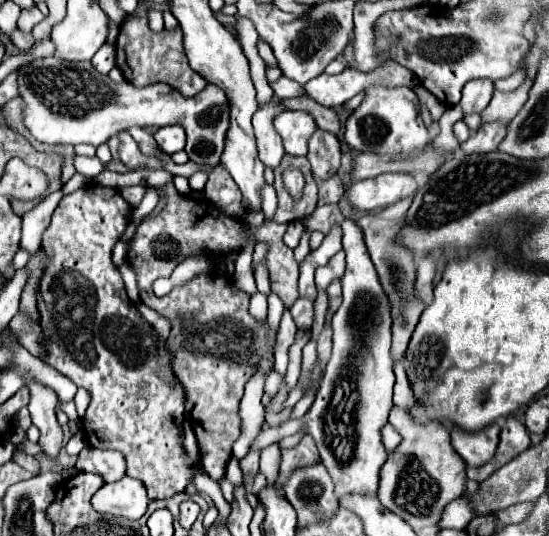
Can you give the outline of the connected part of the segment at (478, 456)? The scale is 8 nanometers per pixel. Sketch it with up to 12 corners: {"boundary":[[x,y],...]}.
{"boundary":[[496,422],[462,434],[452,430],[452,446],[468,466],[494,456],[500,428]]}

